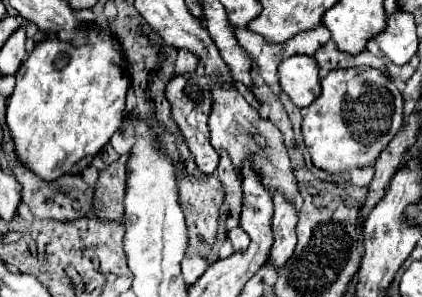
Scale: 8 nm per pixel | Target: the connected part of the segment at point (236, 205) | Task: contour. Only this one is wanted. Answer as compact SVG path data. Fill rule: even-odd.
M220 149L218 155L220 155L218 179L222 181L222 185L226 189L224 201L230 207L230 215L238 219L240 217L240 207L242 207L242 177L240 177L238 169L234 167L234 163L230 161L230 157L228 157L228 153L224 149Z

